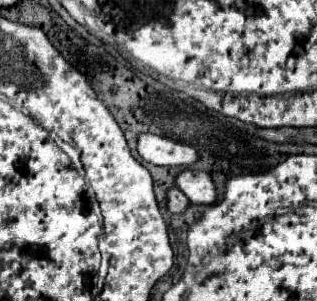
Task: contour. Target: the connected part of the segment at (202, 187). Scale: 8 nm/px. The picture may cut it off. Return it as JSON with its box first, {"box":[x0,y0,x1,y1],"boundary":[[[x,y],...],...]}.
{"box":[177,169,217,205],"boundary":[[[187,169],[177,175],[177,187],[189,197],[195,205],[213,205],[217,203],[217,187],[209,173]]]}

